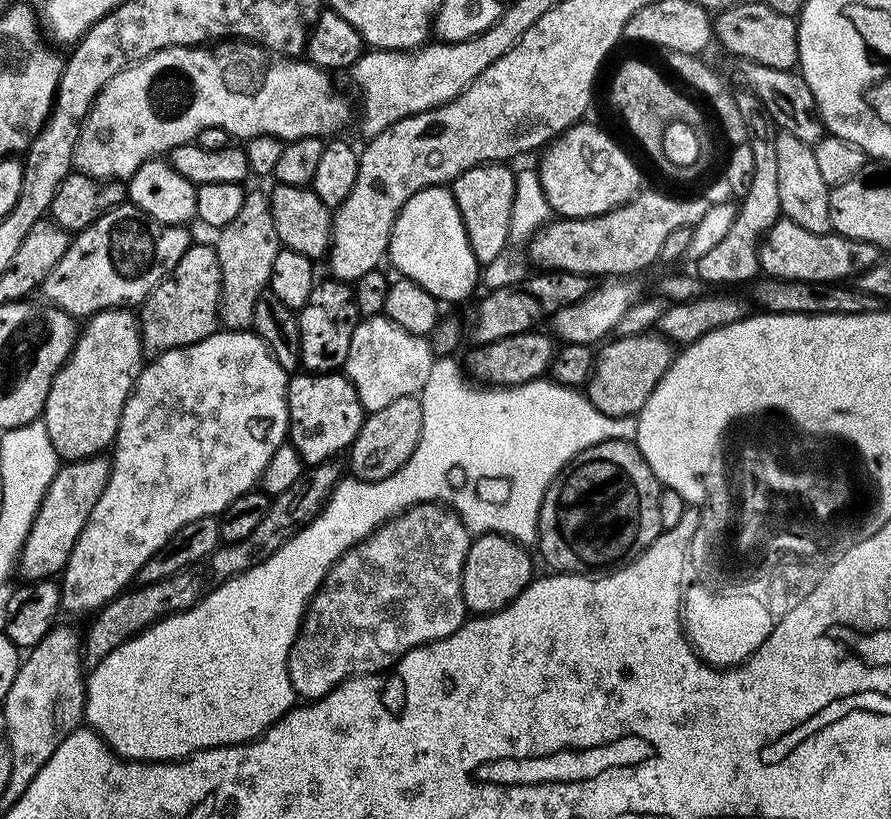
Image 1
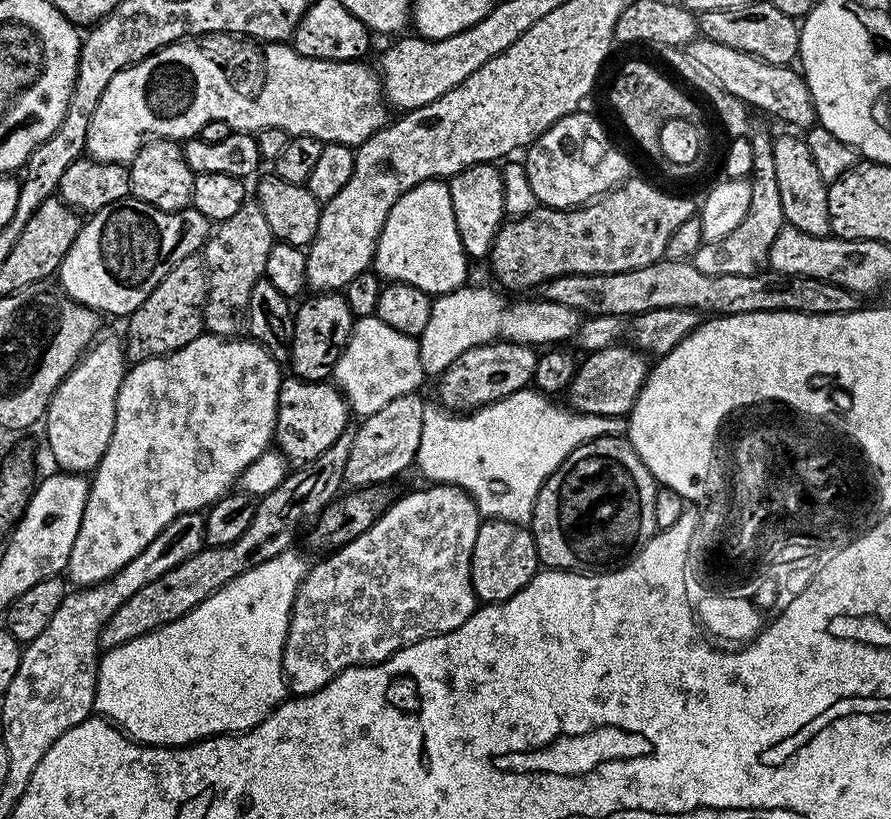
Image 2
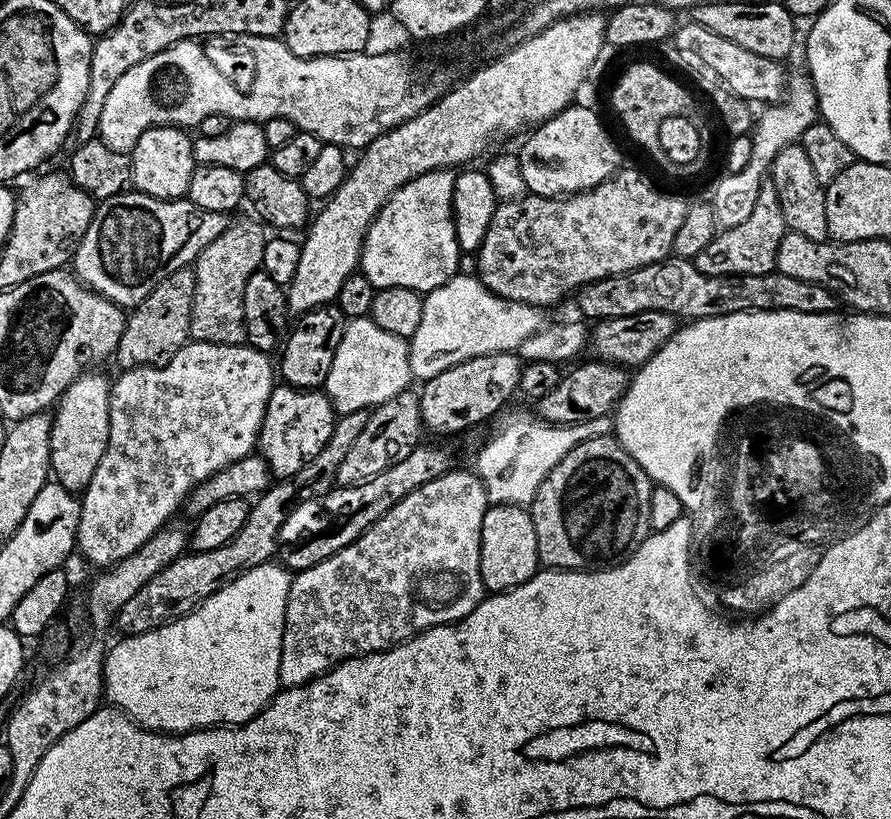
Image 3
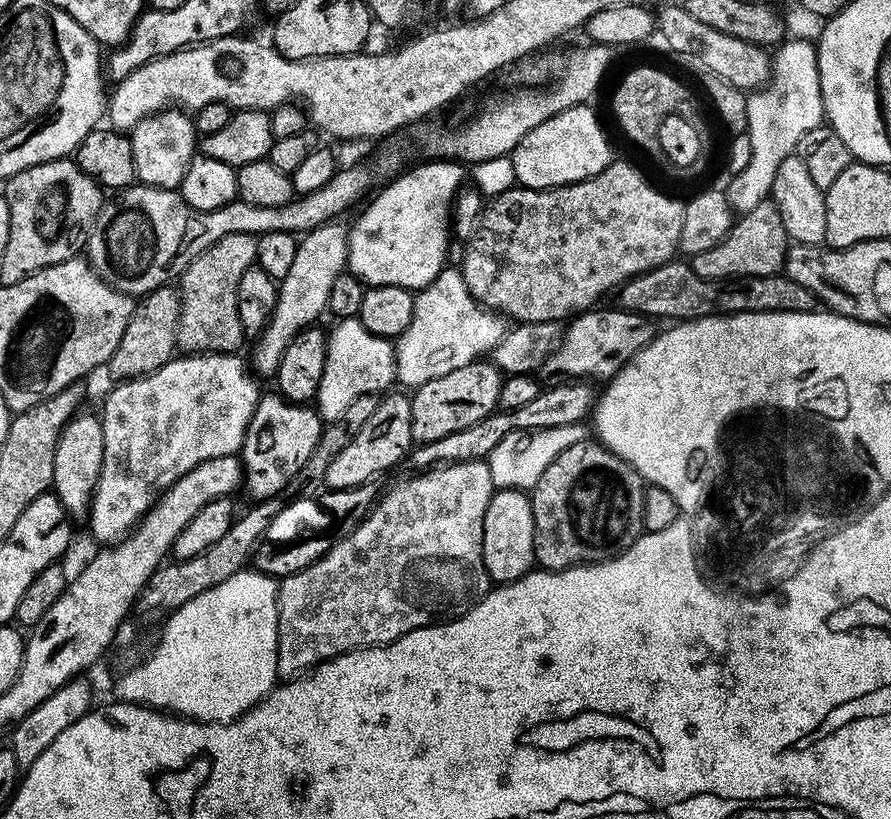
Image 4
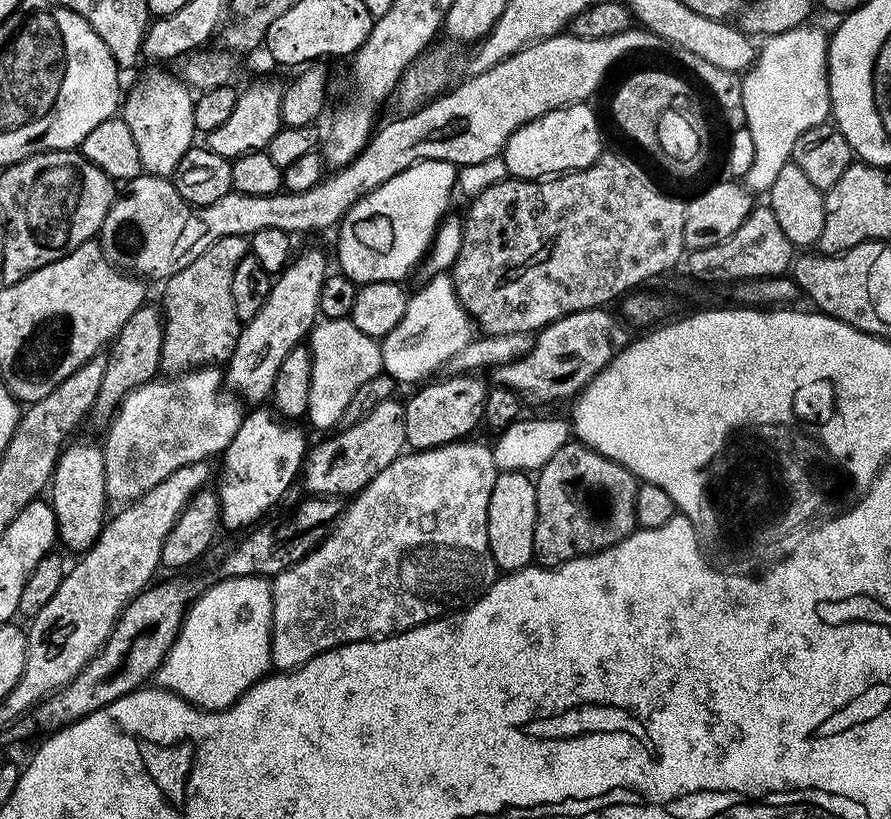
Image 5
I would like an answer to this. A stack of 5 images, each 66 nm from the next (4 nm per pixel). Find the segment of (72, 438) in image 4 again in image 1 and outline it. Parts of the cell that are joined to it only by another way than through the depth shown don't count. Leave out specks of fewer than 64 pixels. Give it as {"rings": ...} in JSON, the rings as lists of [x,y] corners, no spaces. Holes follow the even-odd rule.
{"rings":[[[107,308],[105,312],[96,313],[85,324],[88,325],[79,329],[76,345],[72,348],[68,361],[58,370],[44,403],[42,422],[50,434],[50,442],[57,457],[64,462],[85,460],[111,449],[122,410],[126,406],[126,398],[131,394],[132,387],[140,377],[140,370],[146,363],[146,349],[140,340],[140,321],[135,311],[128,308]]]}

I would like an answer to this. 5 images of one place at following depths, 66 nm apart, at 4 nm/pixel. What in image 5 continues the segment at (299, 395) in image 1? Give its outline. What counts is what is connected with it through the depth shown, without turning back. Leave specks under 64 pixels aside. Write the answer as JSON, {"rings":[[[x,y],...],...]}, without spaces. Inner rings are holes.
{"rings":[[[256,406],[245,415],[238,434],[222,454],[224,473],[220,476],[220,522],[225,529],[253,527],[284,495],[292,483],[297,483],[304,467],[304,457],[310,441],[296,422],[281,418],[275,411]]]}

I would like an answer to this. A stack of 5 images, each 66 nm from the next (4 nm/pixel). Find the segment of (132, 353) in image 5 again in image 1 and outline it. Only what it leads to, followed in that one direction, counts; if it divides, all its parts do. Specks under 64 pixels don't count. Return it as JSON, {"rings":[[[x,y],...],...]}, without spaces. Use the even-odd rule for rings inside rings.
{"rings":[[[193,242],[186,254],[178,258],[178,266],[171,274],[165,276],[164,281],[154,286],[143,304],[138,308],[140,321],[140,340],[149,353],[159,354],[166,350],[185,348],[194,342],[202,342],[202,338],[210,338],[221,327],[220,323],[220,292],[222,291],[222,270],[218,262],[218,254],[211,243],[200,244]]]}

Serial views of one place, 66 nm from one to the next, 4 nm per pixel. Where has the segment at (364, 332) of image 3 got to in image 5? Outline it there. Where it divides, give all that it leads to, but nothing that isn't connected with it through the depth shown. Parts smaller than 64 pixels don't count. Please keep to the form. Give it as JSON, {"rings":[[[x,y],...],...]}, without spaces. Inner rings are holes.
{"rings":[[[349,318],[321,319],[310,333],[310,347],[312,377],[306,420],[316,428],[335,429],[344,420],[344,411],[346,406],[350,406],[350,398],[354,398],[354,390],[358,390],[362,382],[374,378],[383,369],[380,345],[366,334],[362,334],[362,330],[358,330],[358,326],[354,326],[354,322]]]}

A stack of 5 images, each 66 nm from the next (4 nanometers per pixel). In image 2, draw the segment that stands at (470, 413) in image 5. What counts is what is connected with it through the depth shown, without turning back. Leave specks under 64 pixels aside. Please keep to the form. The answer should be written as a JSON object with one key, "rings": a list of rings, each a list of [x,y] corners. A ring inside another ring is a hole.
{"rings":[[[496,340],[492,344],[474,346],[474,350],[466,350],[466,354],[459,356],[448,369],[440,373],[439,403],[453,414],[467,414],[515,392],[523,392],[534,378],[537,359],[537,349],[530,344]]]}

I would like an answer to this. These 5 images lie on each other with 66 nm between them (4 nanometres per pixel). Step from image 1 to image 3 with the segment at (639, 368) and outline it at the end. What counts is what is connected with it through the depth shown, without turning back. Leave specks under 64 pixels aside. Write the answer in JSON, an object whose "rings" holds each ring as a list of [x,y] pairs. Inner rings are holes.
{"rings":[[[588,358],[585,364],[563,373],[558,382],[541,400],[535,401],[535,415],[546,424],[571,426],[591,420],[603,420],[615,409],[628,388],[629,373],[618,364]],[[608,412],[608,413],[607,413]]]}

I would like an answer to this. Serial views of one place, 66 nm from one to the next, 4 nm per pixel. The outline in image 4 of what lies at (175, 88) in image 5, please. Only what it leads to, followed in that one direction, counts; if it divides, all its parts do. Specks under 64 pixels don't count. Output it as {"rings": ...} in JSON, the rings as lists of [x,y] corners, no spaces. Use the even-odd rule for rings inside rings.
{"rings":[[[184,110],[156,112],[136,123],[135,128],[131,129],[130,139],[136,180],[155,188],[179,189],[186,166],[190,166],[192,157],[198,152],[198,133],[193,117]]]}

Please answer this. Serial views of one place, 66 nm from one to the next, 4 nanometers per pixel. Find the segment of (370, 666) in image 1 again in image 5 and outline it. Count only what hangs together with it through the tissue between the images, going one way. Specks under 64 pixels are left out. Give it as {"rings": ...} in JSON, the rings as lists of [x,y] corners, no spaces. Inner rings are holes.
{"rings":[[[457,442],[447,444],[441,448],[431,448],[425,452],[409,451],[407,454],[400,455],[394,462],[390,462],[390,466],[386,466],[386,470],[382,470],[382,474],[378,474],[378,478],[374,478],[368,483],[362,491],[351,497],[350,503],[345,507],[344,511],[336,517],[336,523],[332,525],[329,533],[325,536],[324,541],[318,545],[310,554],[306,554],[306,558],[302,558],[302,562],[298,562],[294,566],[290,566],[286,570],[282,570],[282,574],[278,574],[271,581],[272,585],[272,668],[281,672],[291,672],[294,668],[300,668],[306,662],[310,662],[310,658],[314,658],[318,654],[322,654],[331,648],[340,648],[343,644],[352,644],[355,640],[374,640],[386,636],[394,636],[398,632],[405,632],[411,628],[417,628],[423,624],[428,624],[432,620],[439,620],[445,614],[461,611],[465,606],[474,600],[480,599],[487,592],[488,588],[495,580],[498,579],[498,569],[494,558],[490,554],[490,538],[488,537],[488,507],[490,506],[490,490],[494,490],[494,482],[498,475],[496,467],[496,458],[491,447],[488,448],[484,444],[468,444],[472,442]]]}

